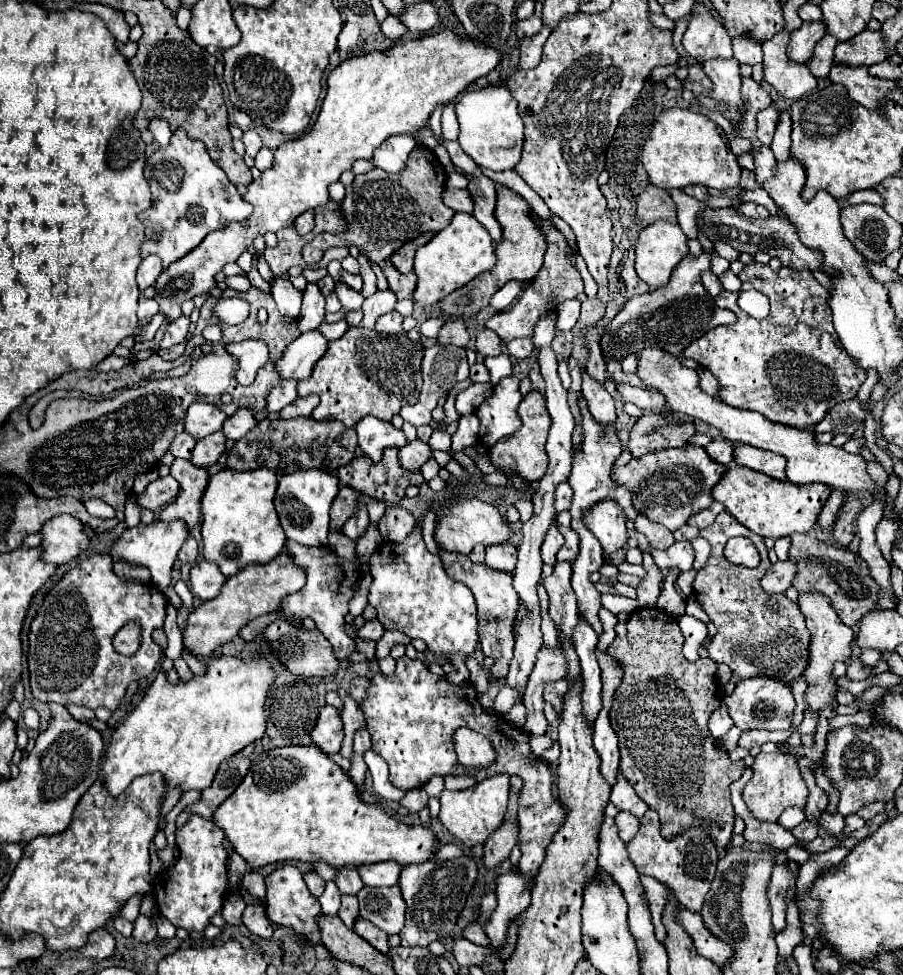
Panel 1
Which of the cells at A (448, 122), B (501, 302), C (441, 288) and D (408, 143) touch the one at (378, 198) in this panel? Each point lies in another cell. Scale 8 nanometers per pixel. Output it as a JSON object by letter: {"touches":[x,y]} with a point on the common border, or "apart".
{"A":"apart","B":"apart","C":{"touches":[447,225]},"D":{"touches":[404,166]}}

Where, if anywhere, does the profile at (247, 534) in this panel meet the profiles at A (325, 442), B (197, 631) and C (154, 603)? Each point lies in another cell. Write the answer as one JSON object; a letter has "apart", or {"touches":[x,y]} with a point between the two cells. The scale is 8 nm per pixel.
{"A":{"touches":[253,469]},"B":{"touches":[255,563]},"C":"apart"}

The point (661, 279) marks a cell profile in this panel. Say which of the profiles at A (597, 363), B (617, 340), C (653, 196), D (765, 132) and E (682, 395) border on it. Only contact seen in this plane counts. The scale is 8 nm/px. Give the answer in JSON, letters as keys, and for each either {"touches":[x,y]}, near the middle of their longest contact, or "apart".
{"A":"apart","B":{"touches":[670,276]},"C":{"touches":[660,219]},"D":"apart","E":"apart"}

